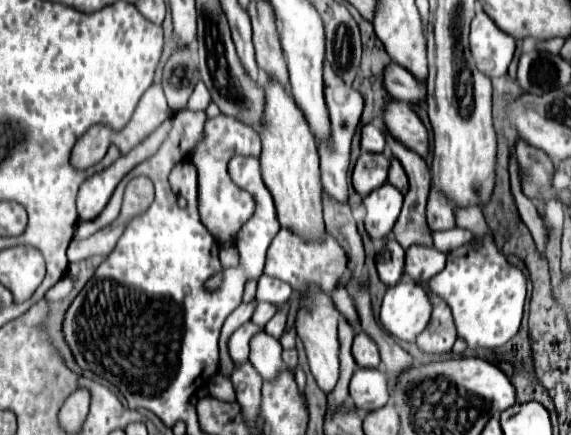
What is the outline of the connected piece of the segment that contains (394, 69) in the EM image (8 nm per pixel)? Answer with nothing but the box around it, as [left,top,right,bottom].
[385,62,425,102]

